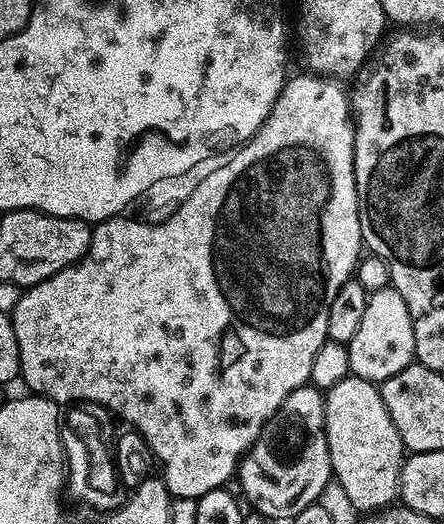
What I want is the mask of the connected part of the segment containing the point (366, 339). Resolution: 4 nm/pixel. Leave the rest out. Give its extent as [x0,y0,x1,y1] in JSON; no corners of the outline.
[348,285,415,385]

